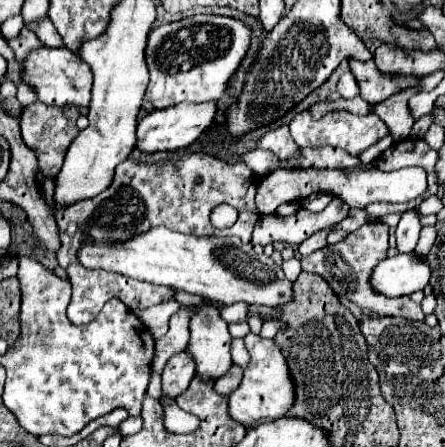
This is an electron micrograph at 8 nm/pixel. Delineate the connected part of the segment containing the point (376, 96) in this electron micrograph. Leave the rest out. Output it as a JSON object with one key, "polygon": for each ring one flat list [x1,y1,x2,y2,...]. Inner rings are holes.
{"polygon":[[350,59,350,71,358,81,360,87,360,97,368,103,380,103,384,99,388,99,390,95,406,89,406,87,414,87,418,85,416,77,410,75,386,75,382,73,374,61,356,61],[352,63,356,63,356,67,352,67]]}

